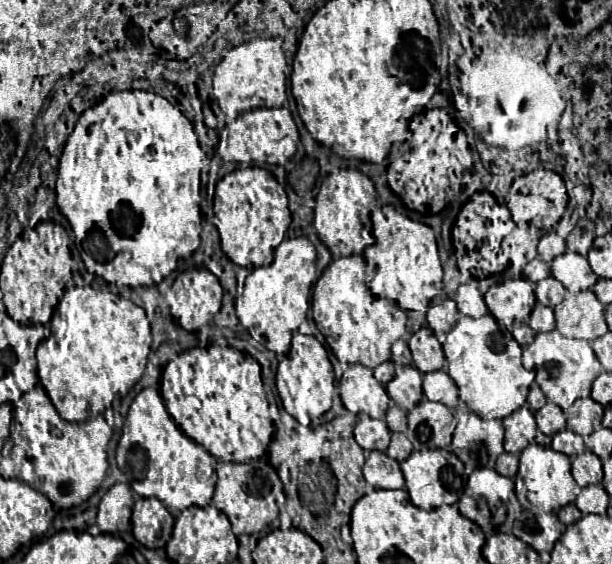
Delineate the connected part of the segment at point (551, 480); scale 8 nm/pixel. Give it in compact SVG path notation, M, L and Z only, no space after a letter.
M531 443L529 447L525 447L525 451L521 451L519 471L513 483L515 483L515 497L523 507L539 507L543 511L557 511L559 507L573 503L581 491L581 487L571 477L569 457L539 443Z

